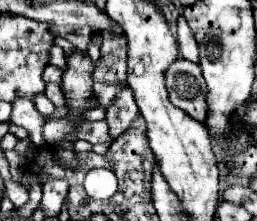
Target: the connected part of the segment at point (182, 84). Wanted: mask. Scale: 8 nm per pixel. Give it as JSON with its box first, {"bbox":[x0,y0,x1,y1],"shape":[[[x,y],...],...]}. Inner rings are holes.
{"bbox":[165,58,207,122],"shape":[[[179,58],[165,72],[169,100],[187,112],[197,122],[205,122],[207,118],[207,88],[201,76],[201,68],[189,60]]]}

